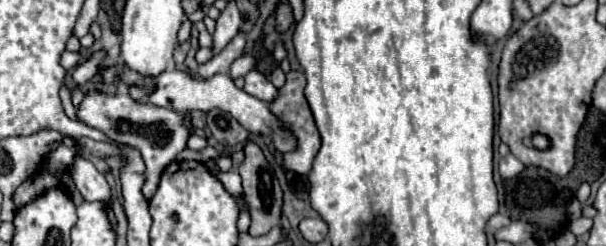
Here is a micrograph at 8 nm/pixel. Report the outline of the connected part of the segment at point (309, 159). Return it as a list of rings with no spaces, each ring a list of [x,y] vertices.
[[[289,71],[287,73],[287,83],[279,89],[279,97],[271,103],[271,111],[293,129],[293,133],[297,135],[297,141],[299,141],[299,149],[295,153],[285,153],[283,155],[285,157],[285,167],[291,169],[291,171],[297,171],[301,175],[307,175],[311,171],[313,159],[315,159],[315,155],[321,147],[321,137],[319,137],[317,127],[315,127],[315,121],[313,121],[309,103],[303,95],[303,89],[305,89],[305,73],[303,71]]]

